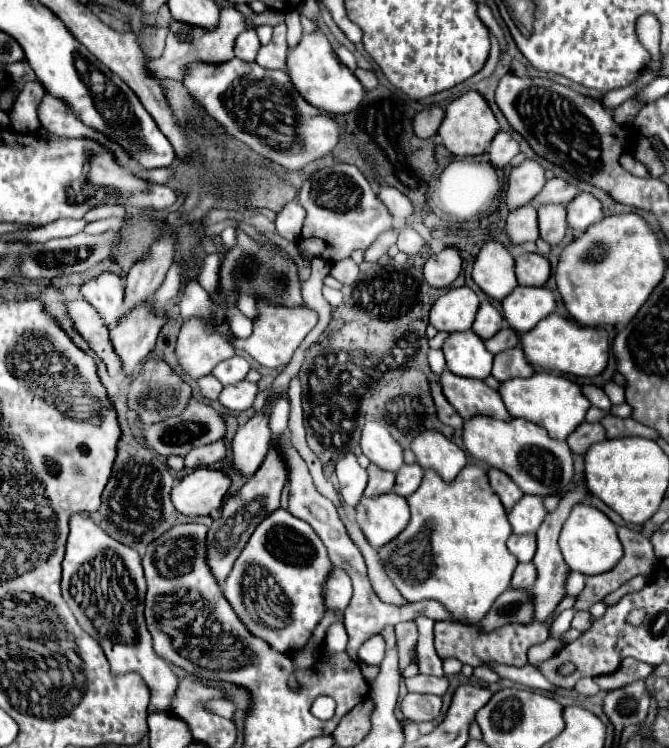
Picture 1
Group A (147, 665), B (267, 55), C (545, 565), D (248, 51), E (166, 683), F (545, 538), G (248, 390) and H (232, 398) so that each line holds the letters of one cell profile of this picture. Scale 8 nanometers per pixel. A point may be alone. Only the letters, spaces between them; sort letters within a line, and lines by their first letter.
A E
B
C F
D
G H

